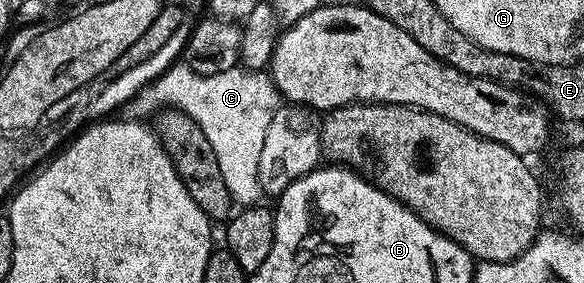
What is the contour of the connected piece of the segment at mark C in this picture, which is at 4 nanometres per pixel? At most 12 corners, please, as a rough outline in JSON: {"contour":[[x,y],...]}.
{"contour":[[183,62],[122,105],[184,111],[239,206],[258,203],[283,97],[268,71],[201,76]]}

